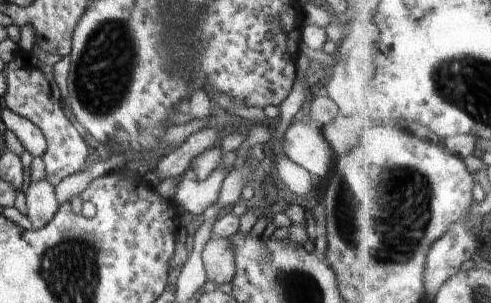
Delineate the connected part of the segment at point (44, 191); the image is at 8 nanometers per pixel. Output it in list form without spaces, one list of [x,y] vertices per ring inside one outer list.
[[[32,180],[26,188],[27,217],[36,229],[44,228],[56,216],[59,204],[55,195],[55,186],[48,180]]]

